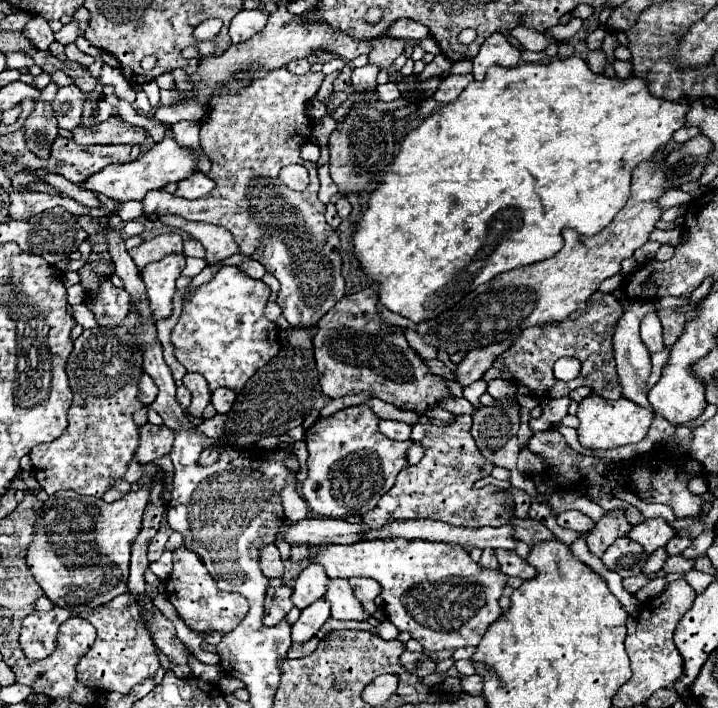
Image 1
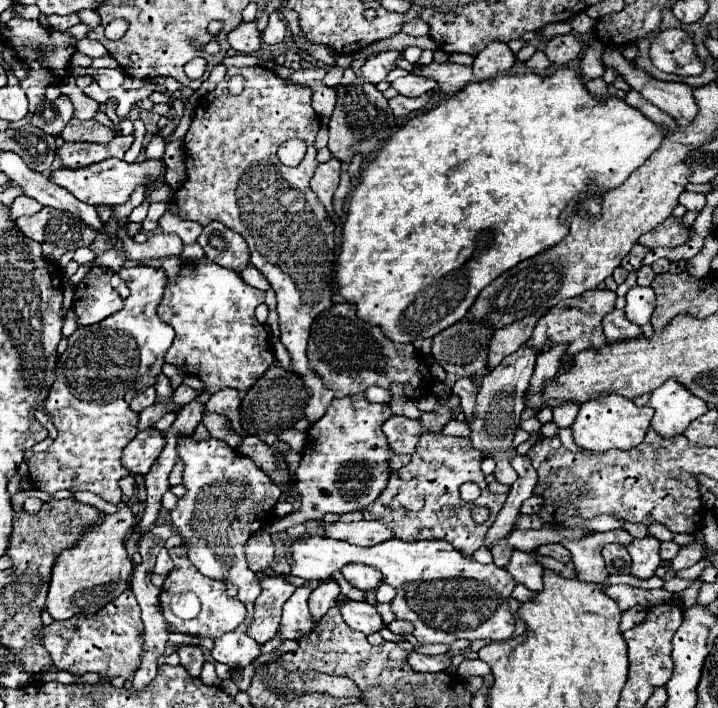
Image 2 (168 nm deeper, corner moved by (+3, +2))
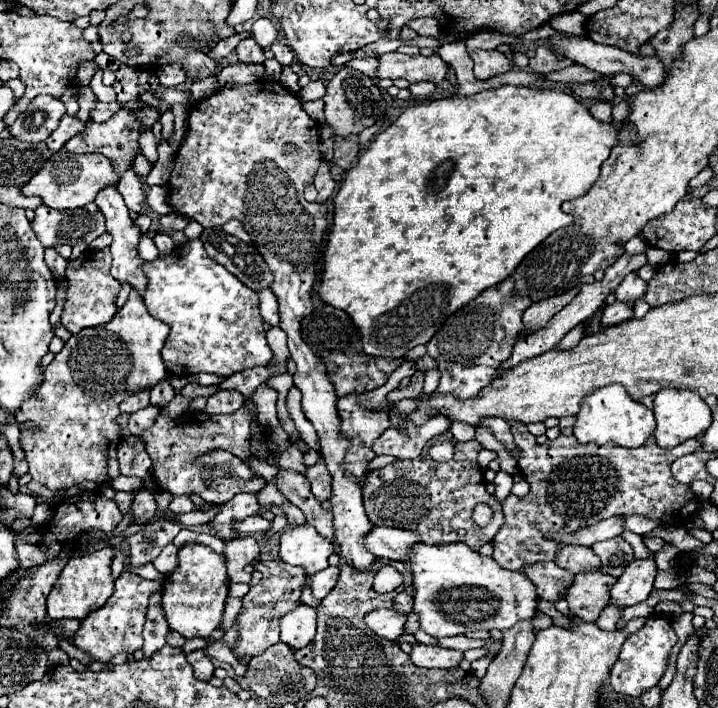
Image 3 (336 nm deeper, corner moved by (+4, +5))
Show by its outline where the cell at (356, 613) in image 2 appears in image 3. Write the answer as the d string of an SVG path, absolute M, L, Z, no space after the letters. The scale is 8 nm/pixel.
M376 609L364 615L364 623L372 633L384 639L398 639L402 635L402 625L406 621L404 613L398 613L394 609Z

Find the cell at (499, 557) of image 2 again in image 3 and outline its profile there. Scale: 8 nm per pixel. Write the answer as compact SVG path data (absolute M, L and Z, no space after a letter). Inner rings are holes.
M510 421L510 429L516 433L516 447L522 451L518 467L530 483L530 493L526 497L510 494L502 503L504 525L492 541L492 557L504 569L518 571L528 563L552 561L560 545L546 539L550 531L576 531L576 527L592 525L600 519L632 513L660 525L690 525L698 513L694 491L670 475L670 465L678 457L698 451L700 443L696 439L688 439L672 449L662 449L656 445L654 437L648 437L642 447L620 453L620 447L616 445L608 445L608 451L604 451L604 447L594 443L580 445L576 437L566 435L538 445L526 425L514 425ZM608 479L616 479L610 495Z

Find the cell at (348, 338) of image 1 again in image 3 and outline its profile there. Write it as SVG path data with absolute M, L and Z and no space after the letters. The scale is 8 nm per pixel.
M318 305L312 315L308 315L302 323L302 339L310 345L310 349L324 361L328 379L332 381L336 395L360 393L370 391L388 381L388 377L402 365L404 359L390 359L390 357L372 357L362 349L362 337L358 327L348 317L346 311L336 309L332 305Z

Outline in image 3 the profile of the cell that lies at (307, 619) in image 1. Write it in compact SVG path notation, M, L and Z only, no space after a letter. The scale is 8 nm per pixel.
M328 567L328 569L324 569L324 571L318 571L318 573L314 573L312 577L310 577L310 587L312 587L312 595L318 599L318 601L322 601L328 593L330 593L330 589L336 585L336 581L338 581L338 567Z

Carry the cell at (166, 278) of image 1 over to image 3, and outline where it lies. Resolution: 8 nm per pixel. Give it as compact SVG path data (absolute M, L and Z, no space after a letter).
M132 291L128 301L118 309L110 323L70 335L64 349L46 367L40 391L36 391L32 399L24 401L24 407L20 407L20 415L16 415L18 423L30 421L32 427L40 427L40 433L34 437L32 429L20 435L20 445L26 453L26 461L30 465L28 473L32 475L32 481L42 483L50 491L60 491L68 489L70 485L80 485L84 481L94 481L96 485L110 483L120 475L116 461L116 451L122 441L122 429L118 425L118 405L128 395L142 389L152 389L160 379L166 377L168 371L164 367L160 351L168 339L168 333L168 325L154 319L144 307L138 291Z

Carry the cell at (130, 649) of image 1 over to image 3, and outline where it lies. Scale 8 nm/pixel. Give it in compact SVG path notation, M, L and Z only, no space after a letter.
M124 571L116 579L116 591L112 599L108 599L104 607L88 613L82 619L80 629L74 635L74 645L84 653L88 653L92 661L100 661L100 663L112 661L114 655L118 653L132 655L142 647L142 627L144 627L148 597L160 589L162 589L162 581L148 581L132 571Z

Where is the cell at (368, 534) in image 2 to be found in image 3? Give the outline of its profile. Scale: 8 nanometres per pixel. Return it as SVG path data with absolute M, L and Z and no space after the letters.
M372 527L364 535L364 545L368 551L372 551L380 559L392 559L392 561L404 561L404 551L412 543L420 543L416 531L408 529L396 529L396 527Z

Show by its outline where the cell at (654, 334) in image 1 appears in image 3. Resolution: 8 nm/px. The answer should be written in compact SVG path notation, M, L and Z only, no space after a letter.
M630 273L626 279L616 287L616 299L628 305L634 305L638 299L642 299L648 291L648 283L642 281L638 275Z

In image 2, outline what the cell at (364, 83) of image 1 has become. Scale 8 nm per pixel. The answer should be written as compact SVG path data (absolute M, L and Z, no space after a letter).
M389 50L389 52L381 52L373 58L367 60L367 64L361 68L361 74L367 82L371 84L379 84L381 80L385 80L385 76L397 68L397 58L401 56L401 52L397 50Z

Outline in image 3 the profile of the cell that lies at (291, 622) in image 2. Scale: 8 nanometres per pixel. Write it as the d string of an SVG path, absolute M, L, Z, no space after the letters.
M300 603L280 619L280 639L294 651L306 647L316 633L316 609Z

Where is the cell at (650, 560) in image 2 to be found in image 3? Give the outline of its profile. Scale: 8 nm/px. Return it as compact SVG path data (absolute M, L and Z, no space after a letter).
M654 555L646 559L634 559L614 583L610 591L612 601L620 603L620 607L630 607L640 601L646 601L652 591L656 571L658 569L656 569Z

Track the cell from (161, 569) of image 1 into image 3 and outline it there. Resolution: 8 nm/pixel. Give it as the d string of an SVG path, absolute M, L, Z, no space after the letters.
M172 543L166 545L166 547L162 549L162 553L152 561L154 567L156 567L162 575L170 575L170 573L176 569L176 565L178 565L176 553L178 553L178 547L176 547L176 545L172 545Z

